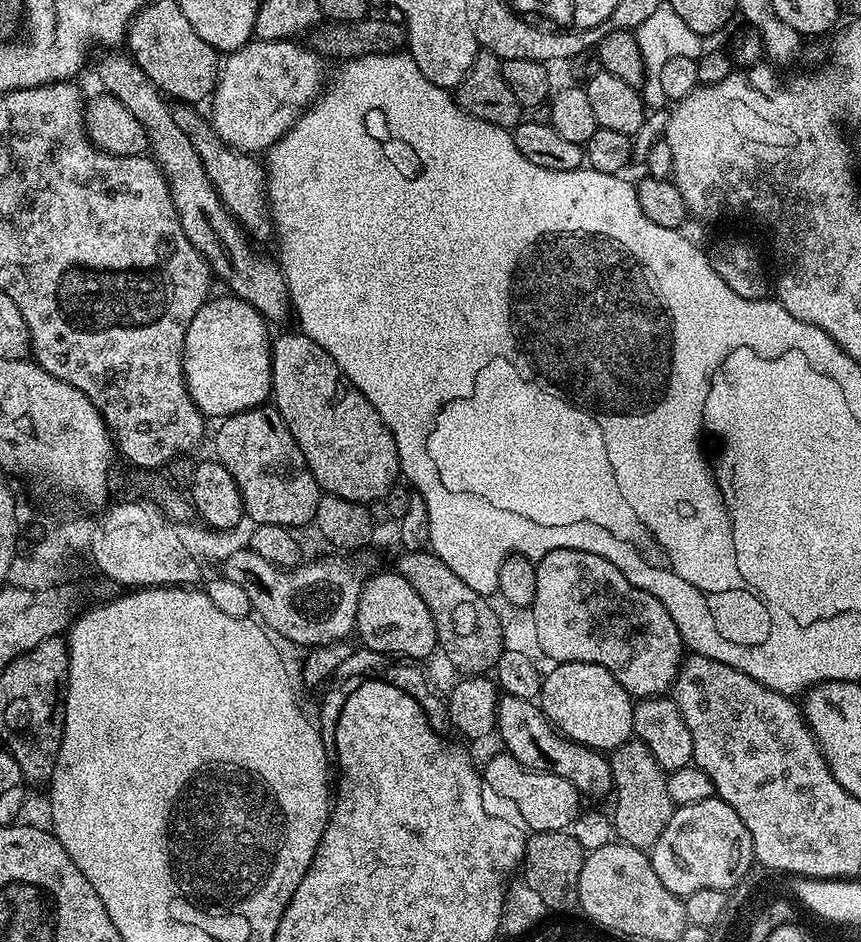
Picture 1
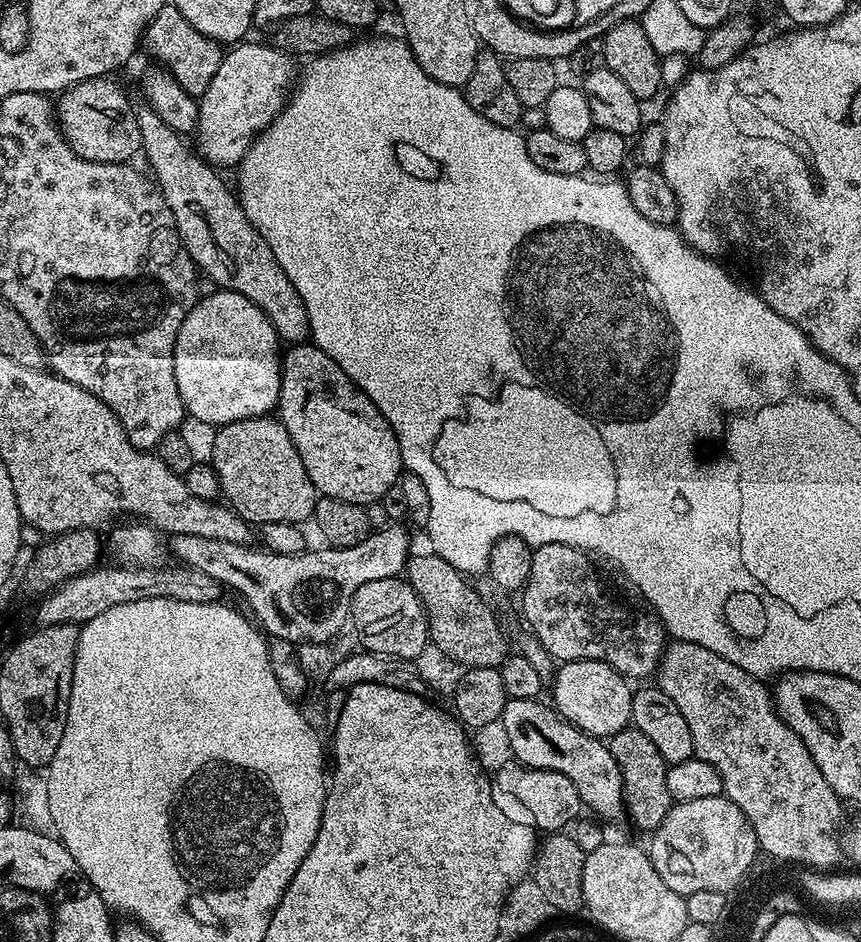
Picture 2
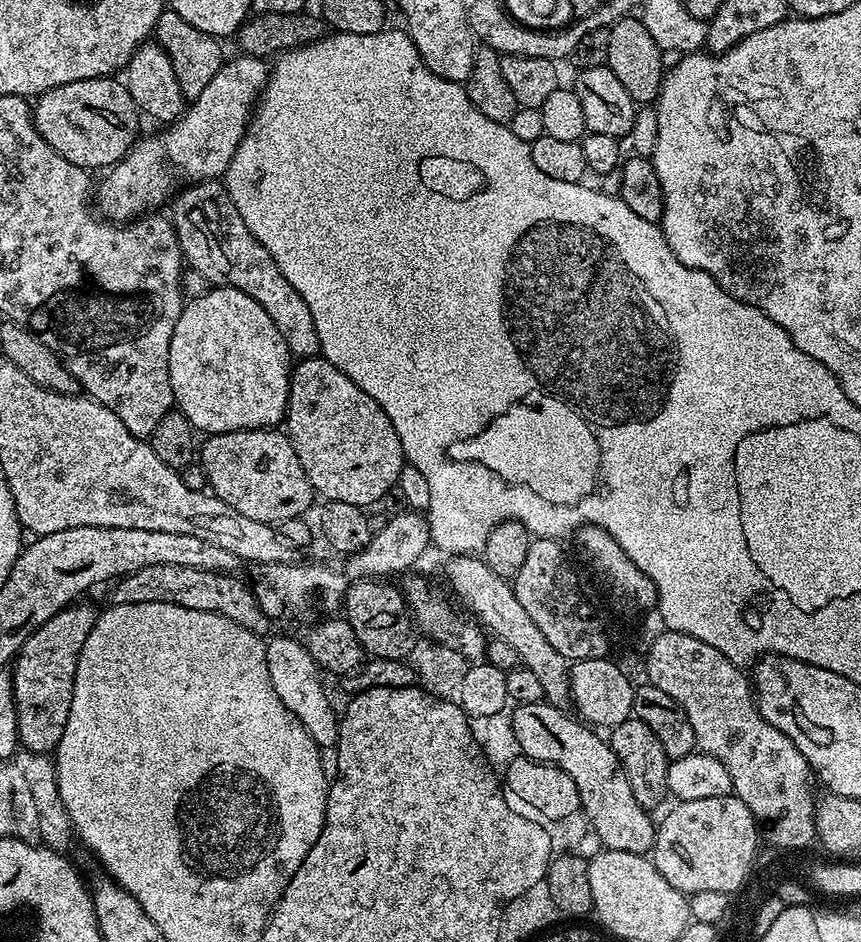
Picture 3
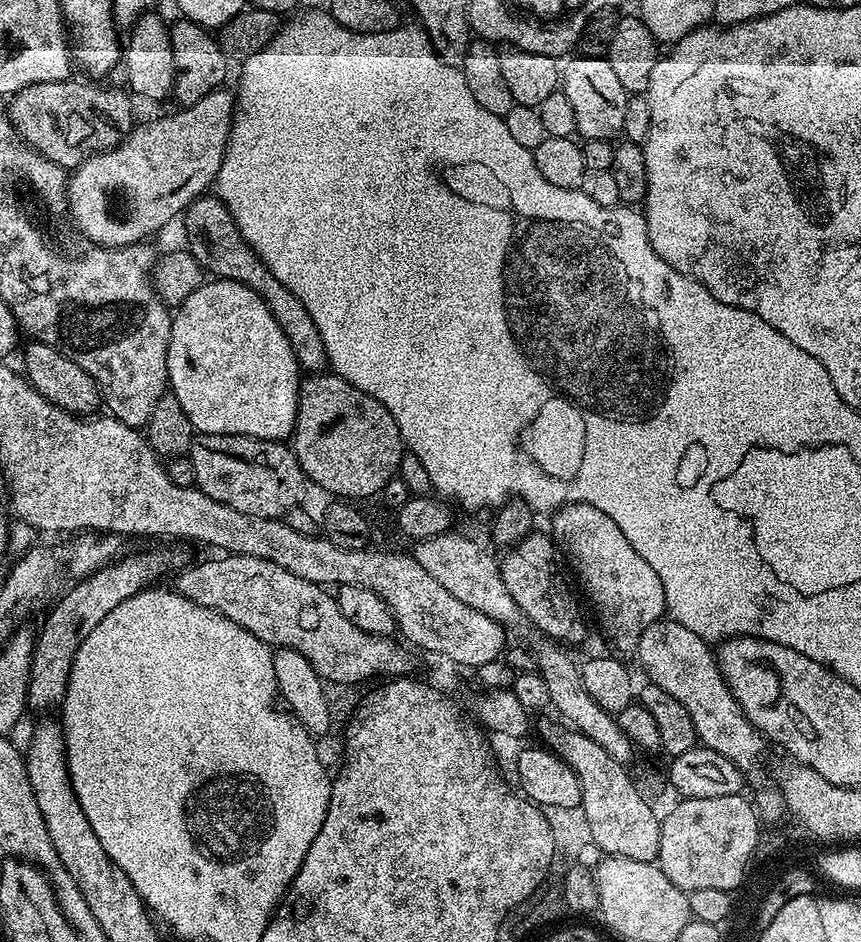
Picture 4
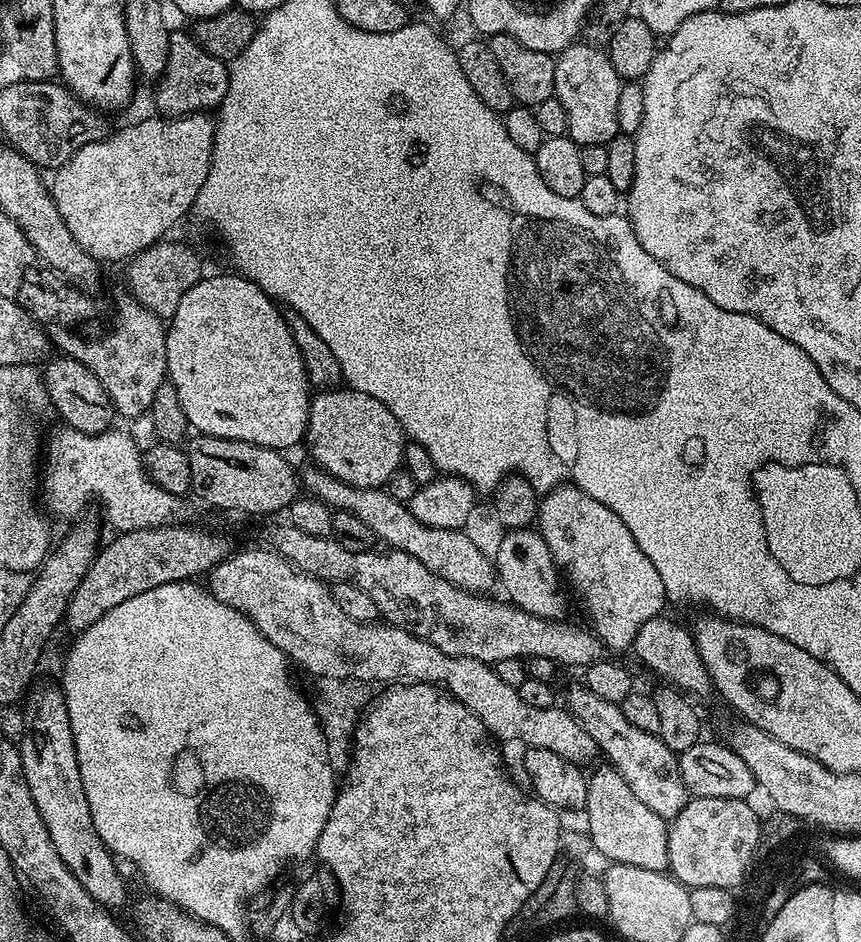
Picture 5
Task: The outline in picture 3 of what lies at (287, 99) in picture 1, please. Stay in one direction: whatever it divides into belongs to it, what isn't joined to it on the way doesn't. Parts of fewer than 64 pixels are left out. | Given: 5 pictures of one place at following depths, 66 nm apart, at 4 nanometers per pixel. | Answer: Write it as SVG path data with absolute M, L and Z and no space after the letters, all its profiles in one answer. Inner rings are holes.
M240 54L237 57L220 67L210 86L185 107L180 119L172 121L157 136L137 139L127 156L112 165L105 175L109 176L98 184L99 211L105 217L116 222L143 217L159 209L156 207L163 200L171 201L181 186L223 177L230 166L230 158L234 158L234 150L242 142L270 71L269 65L259 56Z

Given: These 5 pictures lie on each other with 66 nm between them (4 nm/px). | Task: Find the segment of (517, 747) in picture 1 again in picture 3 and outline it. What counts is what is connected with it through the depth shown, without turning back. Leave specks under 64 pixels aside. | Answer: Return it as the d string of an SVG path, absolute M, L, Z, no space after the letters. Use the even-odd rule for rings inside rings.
M545 702L518 704L510 713L519 751L532 760L558 766L574 778L574 786L578 786L580 791L580 807L605 849L639 856L651 853L657 825L654 820L652 824L648 817L651 816L649 809L643 808L634 798L622 762L615 756L609 741L595 727L589 726L571 711Z

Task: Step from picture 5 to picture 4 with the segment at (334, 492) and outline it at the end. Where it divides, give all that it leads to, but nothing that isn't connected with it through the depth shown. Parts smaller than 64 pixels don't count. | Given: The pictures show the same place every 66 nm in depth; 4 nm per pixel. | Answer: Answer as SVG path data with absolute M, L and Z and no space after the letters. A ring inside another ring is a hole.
M454 533L431 536L415 545L414 555L422 570L426 570L426 574L431 574L450 594L453 594L454 598L458 598L471 609L479 610L488 617L494 618L506 628L521 623L523 616L502 581L497 557L494 558L472 539Z

